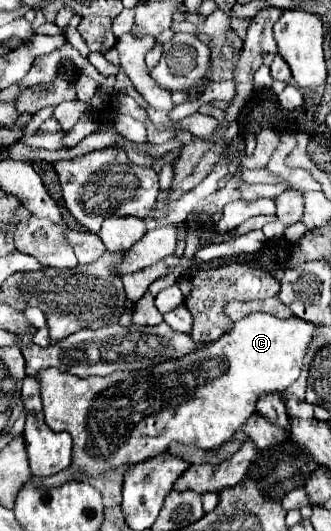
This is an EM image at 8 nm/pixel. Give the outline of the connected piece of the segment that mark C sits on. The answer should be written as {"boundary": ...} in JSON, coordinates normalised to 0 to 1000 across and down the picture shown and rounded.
{"boundary":[[[764,588],[710,606],[704,621],[674,637],[637,644],[619,659],[565,667],[535,678],[486,682],[444,697],[347,701],[335,708],[239,712],[166,693],[118,701],[130,776],[139,798],[166,814],[208,814],[221,825],[221,874],[148,900],[100,900],[106,915],[178,915],[227,904],[239,889],[311,893],[384,874],[432,870],[438,863],[498,851],[523,832],[589,836],[613,847],[662,844],[692,832],[704,817],[770,776],[770,757],[789,738],[855,738],[909,704],[915,674],[952,633],[952,610],[909,599],[831,599],[807,588]]]}

